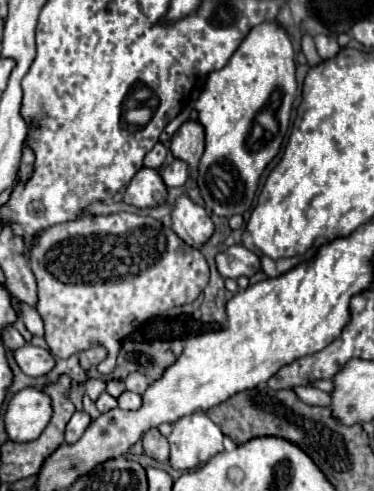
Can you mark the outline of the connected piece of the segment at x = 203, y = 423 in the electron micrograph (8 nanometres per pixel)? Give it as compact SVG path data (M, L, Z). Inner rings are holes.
M204 412L182 416L168 436L170 466L176 470L192 470L202 466L208 458L224 450L222 440L222 430Z

